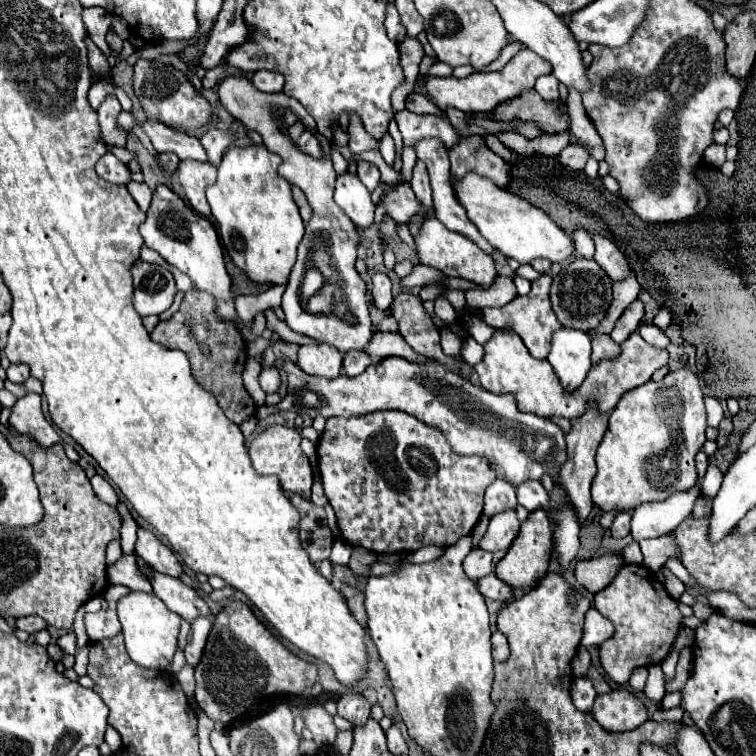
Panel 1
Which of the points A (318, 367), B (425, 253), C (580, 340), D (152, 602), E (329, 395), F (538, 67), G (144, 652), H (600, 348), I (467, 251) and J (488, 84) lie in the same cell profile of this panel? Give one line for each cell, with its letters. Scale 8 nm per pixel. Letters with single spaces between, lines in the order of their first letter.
A
B I
C
D G
E
F J
H

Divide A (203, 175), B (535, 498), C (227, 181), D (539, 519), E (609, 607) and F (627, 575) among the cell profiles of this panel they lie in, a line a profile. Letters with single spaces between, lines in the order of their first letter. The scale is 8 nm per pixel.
A
B
C
D
E F

